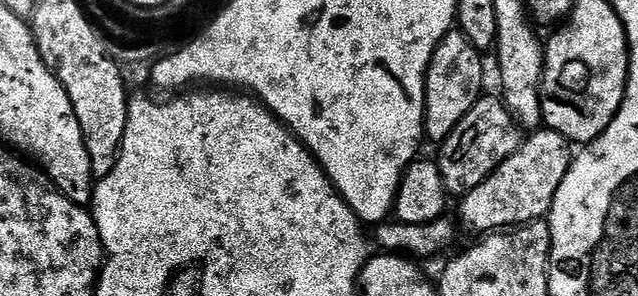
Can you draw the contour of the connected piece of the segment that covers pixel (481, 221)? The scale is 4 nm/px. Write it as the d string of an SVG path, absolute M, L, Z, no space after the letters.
M551 128L530 132L517 146L517 151L486 181L460 198L460 224L470 225L473 229L485 229L481 231L508 231L528 225L531 221L542 220L553 206L555 191L559 191L559 183L563 183L563 175L567 175L569 170L569 149L570 142Z

